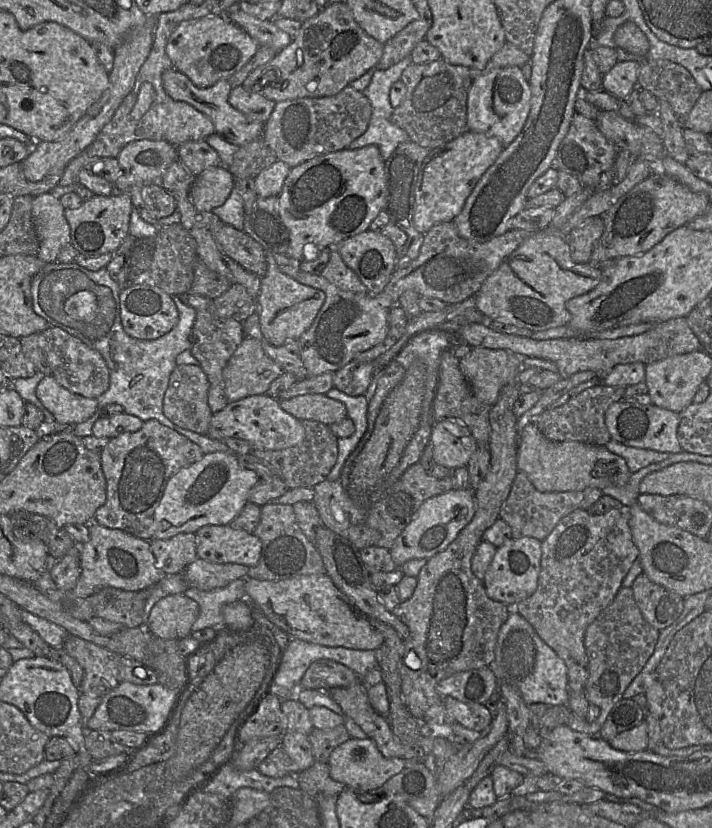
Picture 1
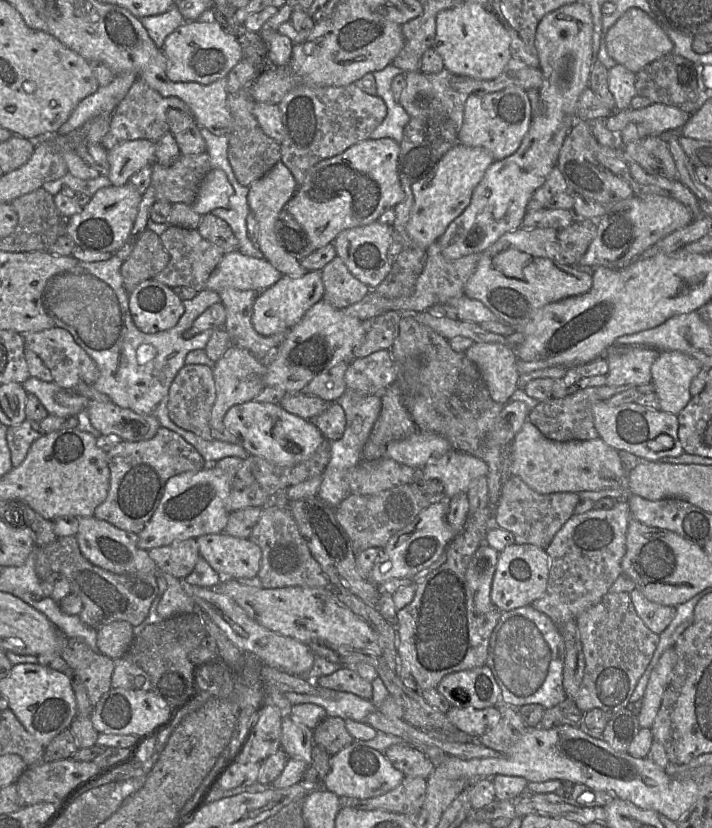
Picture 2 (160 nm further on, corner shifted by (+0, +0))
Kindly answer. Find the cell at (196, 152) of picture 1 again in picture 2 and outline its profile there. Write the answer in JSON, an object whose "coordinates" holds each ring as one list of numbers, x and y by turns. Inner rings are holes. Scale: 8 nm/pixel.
{"coordinates":[[169,109,166,114,169,131,175,138,181,154,200,154,206,151,206,142,200,127,190,113]]}

